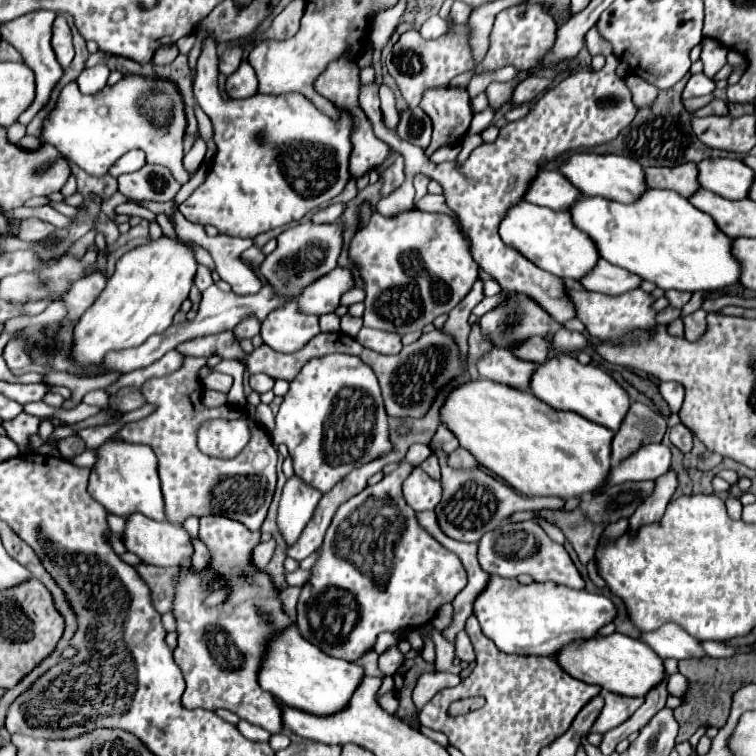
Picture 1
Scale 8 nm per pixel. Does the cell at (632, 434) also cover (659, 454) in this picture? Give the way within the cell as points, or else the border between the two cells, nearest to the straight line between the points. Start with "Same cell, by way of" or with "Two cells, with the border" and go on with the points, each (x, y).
Two cells, with the border (612, 467), (618, 466), (622, 461), (627, 460), (630, 455), (637, 453), (637, 450), (643, 448), (643, 446), (662, 442)

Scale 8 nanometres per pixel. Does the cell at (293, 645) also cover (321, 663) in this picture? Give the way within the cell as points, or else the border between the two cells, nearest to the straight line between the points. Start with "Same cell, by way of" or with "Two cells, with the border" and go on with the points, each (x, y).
Same cell, by way of (306, 656)

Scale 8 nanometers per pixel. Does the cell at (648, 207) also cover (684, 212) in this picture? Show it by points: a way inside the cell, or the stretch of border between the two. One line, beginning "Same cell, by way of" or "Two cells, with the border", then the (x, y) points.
Same cell, by way of (681, 208)

